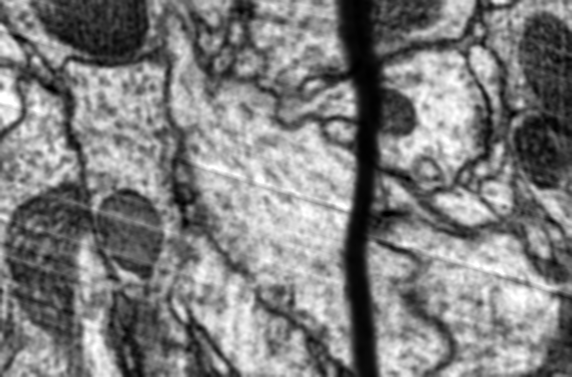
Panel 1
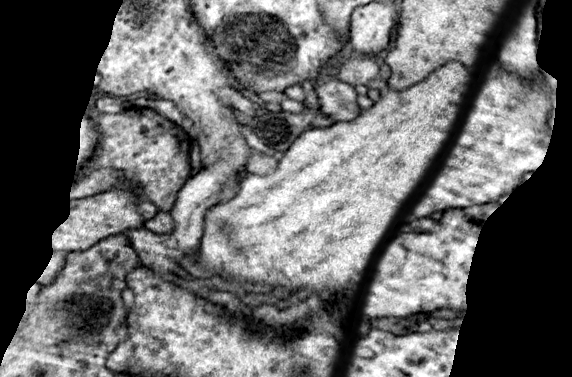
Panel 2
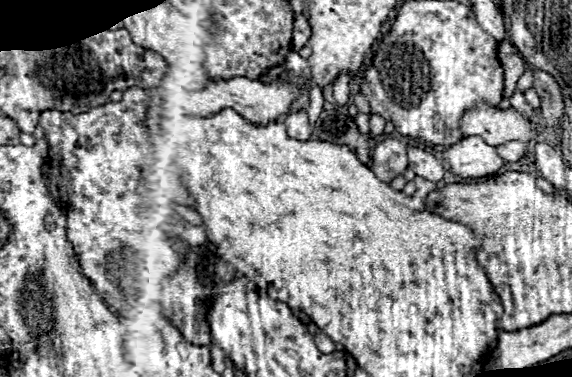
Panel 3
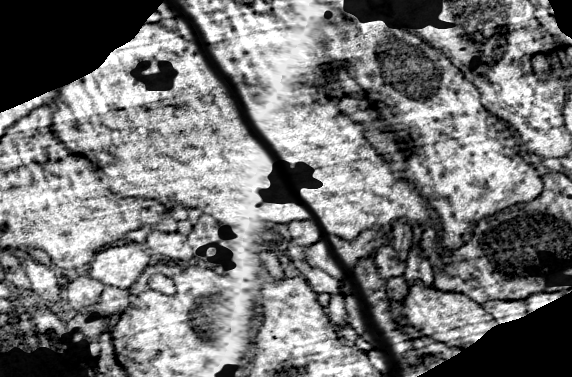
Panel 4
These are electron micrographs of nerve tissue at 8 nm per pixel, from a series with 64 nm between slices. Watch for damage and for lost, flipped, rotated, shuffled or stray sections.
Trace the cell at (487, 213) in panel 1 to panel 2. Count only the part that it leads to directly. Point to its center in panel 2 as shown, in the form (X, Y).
(371, 27)

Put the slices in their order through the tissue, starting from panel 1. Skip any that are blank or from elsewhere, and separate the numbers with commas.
1, 4, 3, 2

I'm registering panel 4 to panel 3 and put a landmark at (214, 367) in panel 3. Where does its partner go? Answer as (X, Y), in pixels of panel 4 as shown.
(287, 1)

